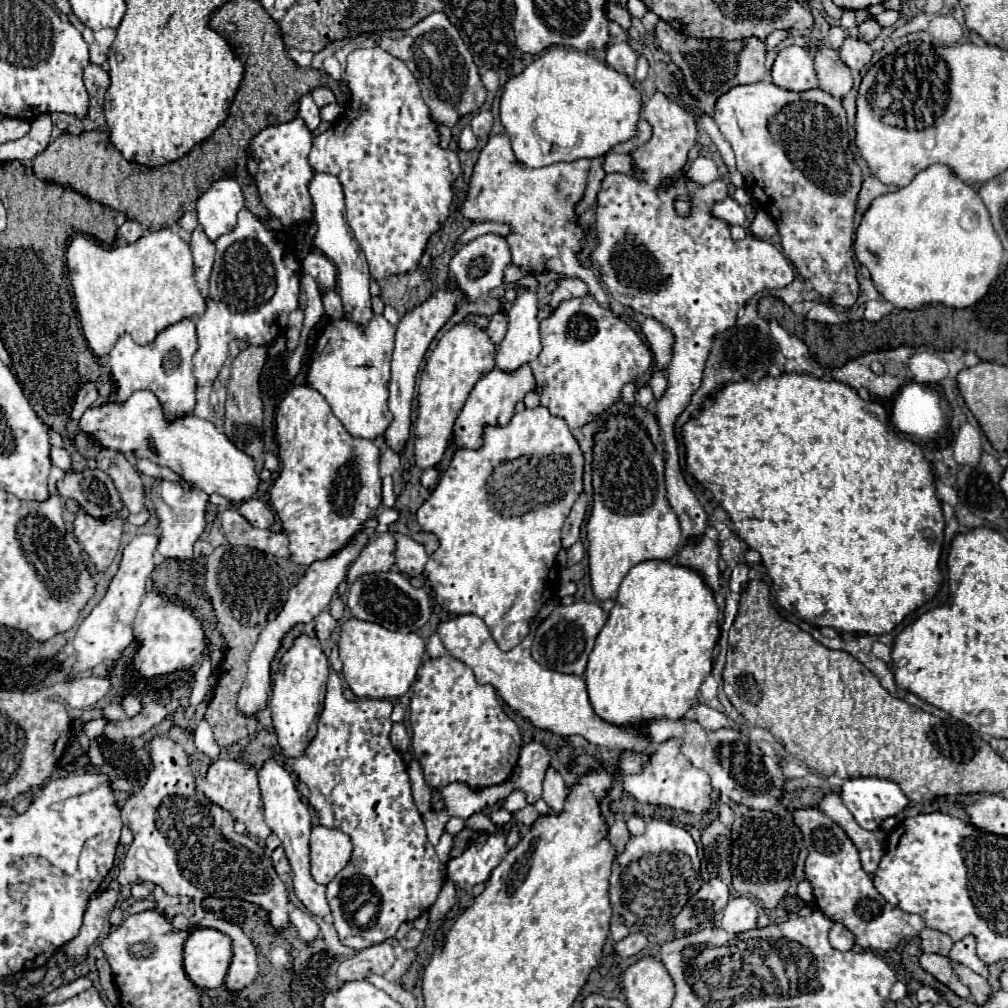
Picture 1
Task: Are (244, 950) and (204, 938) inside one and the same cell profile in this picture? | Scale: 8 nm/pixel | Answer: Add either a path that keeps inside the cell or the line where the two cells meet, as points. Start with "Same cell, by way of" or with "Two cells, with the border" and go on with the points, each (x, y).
Two cells, with the border (199, 928), (211, 927), (217, 929), (228, 935), (231, 939), (233, 957), (223, 985)

